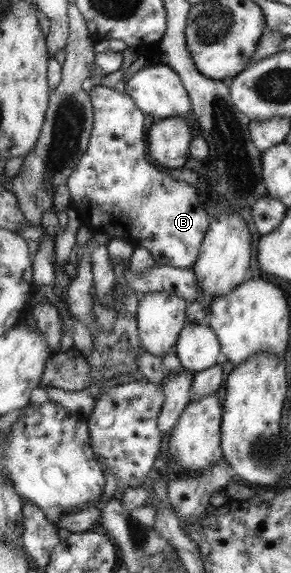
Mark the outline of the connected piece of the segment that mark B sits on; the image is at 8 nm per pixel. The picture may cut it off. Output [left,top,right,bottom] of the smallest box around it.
[65,86,210,269]

